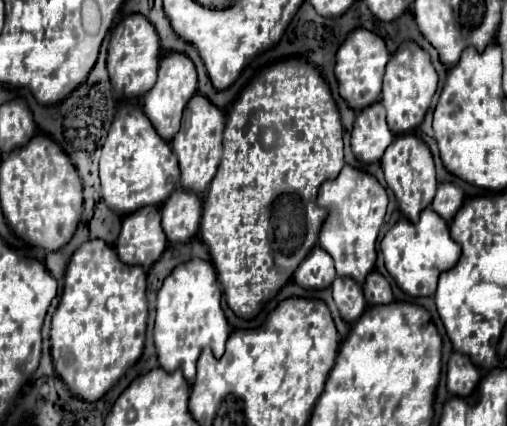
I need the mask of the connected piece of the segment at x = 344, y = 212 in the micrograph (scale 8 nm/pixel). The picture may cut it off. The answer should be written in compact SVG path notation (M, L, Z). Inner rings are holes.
M346 164L336 180L328 180L322 184L318 204L328 210L318 246L332 256L338 276L348 276L362 284L376 264L376 238L388 206L386 190L372 174Z

